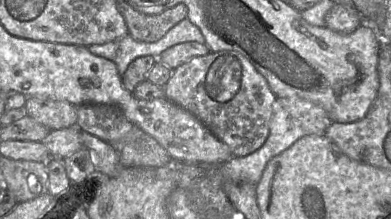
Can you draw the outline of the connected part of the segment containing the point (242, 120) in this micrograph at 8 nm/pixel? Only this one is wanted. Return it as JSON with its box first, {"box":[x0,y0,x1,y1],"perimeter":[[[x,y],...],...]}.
{"box":[164,51,276,157],"perimeter":[[[234,51],[210,52],[197,56],[172,70],[165,84],[164,97],[199,119],[219,140],[225,143],[232,155],[241,157],[259,149],[266,141],[276,95],[265,78],[241,54]]]}

